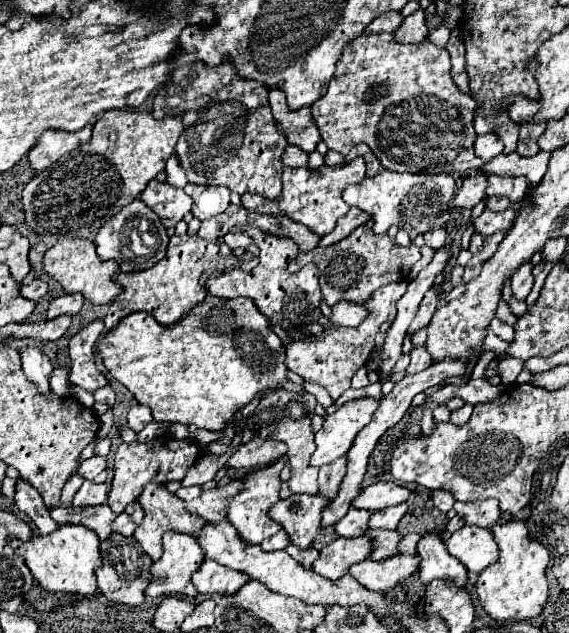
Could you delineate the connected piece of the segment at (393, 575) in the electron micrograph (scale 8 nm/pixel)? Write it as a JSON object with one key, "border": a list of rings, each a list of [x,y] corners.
{"border":[[[396,553],[384,561],[360,561],[358,565],[350,567],[350,575],[354,575],[354,579],[358,579],[370,591],[388,591],[412,577],[418,571],[418,565],[418,555]]]}

